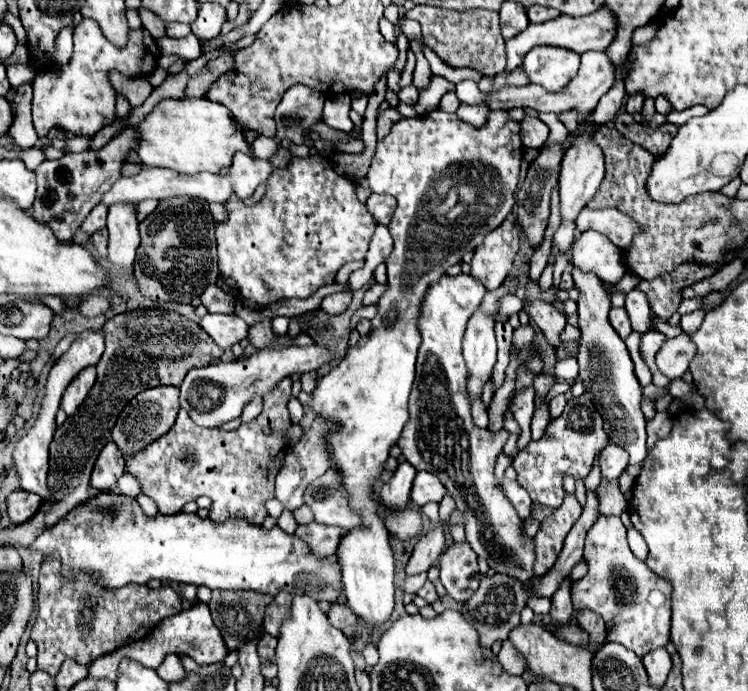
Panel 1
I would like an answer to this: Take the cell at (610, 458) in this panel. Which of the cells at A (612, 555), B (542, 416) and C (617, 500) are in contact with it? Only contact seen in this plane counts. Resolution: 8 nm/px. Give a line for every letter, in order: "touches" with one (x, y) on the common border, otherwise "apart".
A: apart
B: apart
C: touches (609, 481)

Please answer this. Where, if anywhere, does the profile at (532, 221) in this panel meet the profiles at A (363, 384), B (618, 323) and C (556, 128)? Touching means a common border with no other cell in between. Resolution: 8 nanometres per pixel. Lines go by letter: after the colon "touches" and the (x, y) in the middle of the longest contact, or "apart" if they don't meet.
A: touches (514, 198)
B: apart
C: touches (555, 142)

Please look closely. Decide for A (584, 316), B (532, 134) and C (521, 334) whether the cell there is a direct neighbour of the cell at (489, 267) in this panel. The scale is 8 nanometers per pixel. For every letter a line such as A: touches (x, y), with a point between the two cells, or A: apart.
A: apart
B: apart
C: apart

